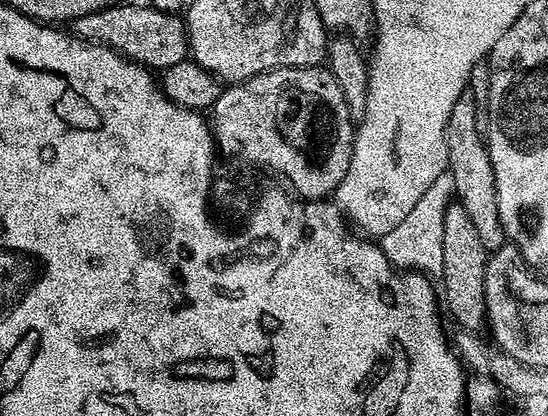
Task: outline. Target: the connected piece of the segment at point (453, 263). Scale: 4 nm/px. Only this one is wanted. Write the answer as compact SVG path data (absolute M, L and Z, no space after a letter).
M458 202L449 204L443 219L443 267L441 272L444 282L442 288L442 304L450 315L456 319L456 328L477 334L485 331L488 323L486 310L486 266L490 250L482 246L482 238L478 238L478 230L474 222L470 222L470 214L462 210Z

